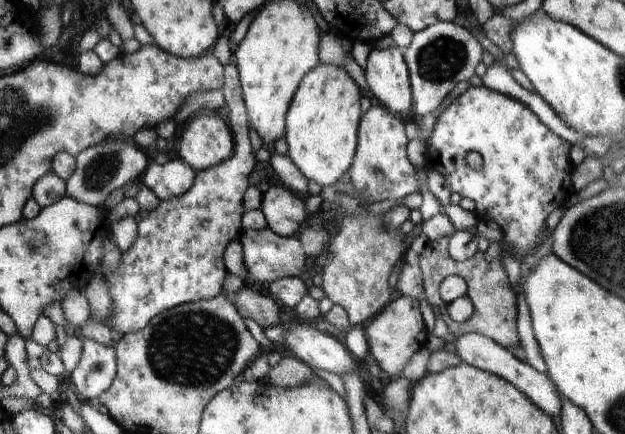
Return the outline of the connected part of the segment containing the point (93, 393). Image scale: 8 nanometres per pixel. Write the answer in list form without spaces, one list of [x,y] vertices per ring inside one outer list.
[[[83,340],[82,347],[80,363],[66,378],[81,400],[96,403],[98,396],[106,392],[115,380],[115,351],[94,340]]]

